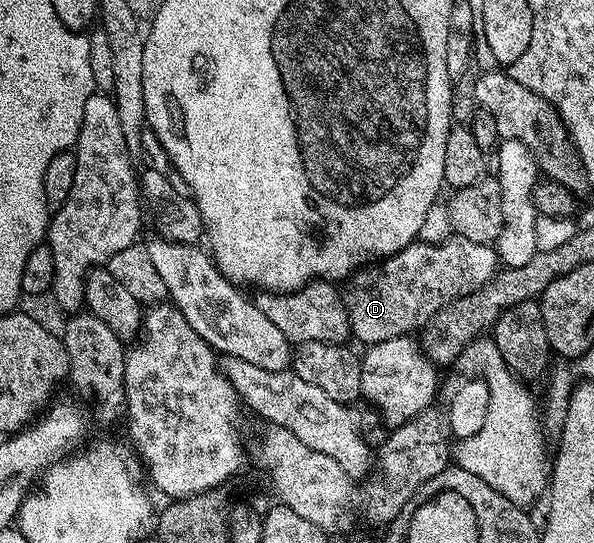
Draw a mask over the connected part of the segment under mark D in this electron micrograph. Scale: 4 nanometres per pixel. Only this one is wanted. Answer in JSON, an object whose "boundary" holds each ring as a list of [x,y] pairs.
{"boundary":[[[450,236],[444,241],[431,245],[429,241],[415,240],[402,251],[377,261],[371,265],[357,269],[347,278],[342,289],[344,306],[350,319],[352,337],[361,341],[361,346],[377,345],[386,339],[394,339],[405,335],[415,334],[424,328],[424,324],[454,299],[462,299],[481,287],[496,276],[498,272],[498,258],[492,245],[474,243],[470,239]]]}

